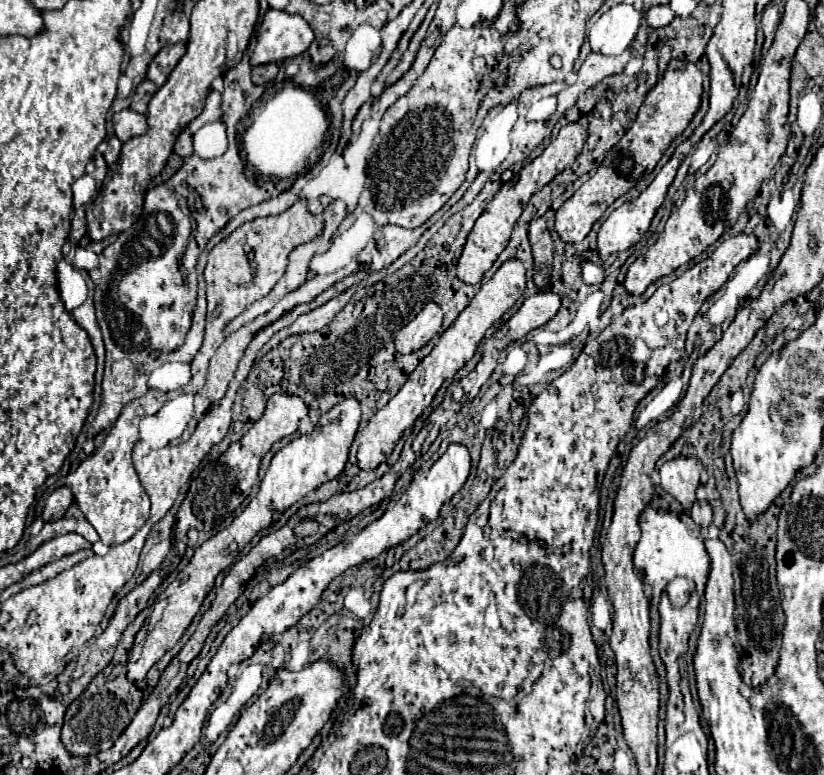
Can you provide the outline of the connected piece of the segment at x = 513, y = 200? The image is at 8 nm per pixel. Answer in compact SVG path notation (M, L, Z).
M580 123L564 125L558 131L558 137L552 139L552 143L544 149L543 153L520 169L520 173L516 174L518 175L517 177L514 175L512 179L517 179L514 183L512 183L511 179L502 185L492 201L486 205L484 213L478 217L474 229L468 235L468 241L466 241L464 251L462 251L462 257L458 259L458 277L460 277L460 280L468 283L468 285L480 283L480 279L492 267L496 257L506 249L510 233L512 233L512 227L518 221L518 217L522 215L525 205L529 202L530 197L532 197L532 193L536 193L540 187L550 183L564 169L572 167L574 159L582 151L584 141L586 141L586 129Z

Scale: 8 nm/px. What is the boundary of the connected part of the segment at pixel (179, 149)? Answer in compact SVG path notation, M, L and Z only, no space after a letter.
M184 129L174 145L174 153L178 153L180 157L190 157L192 155L192 135L188 133L188 129Z

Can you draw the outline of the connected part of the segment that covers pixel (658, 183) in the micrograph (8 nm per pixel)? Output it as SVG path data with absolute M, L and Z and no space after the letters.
M672 155L672 169L670 171L660 171L656 175L656 179L650 183L650 187L646 191L642 191L634 201L628 201L624 205L620 205L618 209L614 209L608 219L602 223L600 231L598 231L598 253L600 257L608 257L612 253L618 253L618 251L626 251L628 247L632 247L634 243L638 243L644 233L648 231L650 223L652 223L652 217L656 215L656 209L662 205L664 197L666 197L666 191L670 187L670 183L674 181L674 175L676 175L676 169L680 165L680 155Z

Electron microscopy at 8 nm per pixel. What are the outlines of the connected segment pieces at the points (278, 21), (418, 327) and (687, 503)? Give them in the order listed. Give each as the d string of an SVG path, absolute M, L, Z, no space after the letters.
M268 9L258 27L258 43L250 57L250 65L256 67L296 57L310 47L312 39L314 33L300 15Z
M428 303L406 327L396 333L396 351L412 353L422 349L442 327L442 311L436 303Z
M688 457L672 459L660 467L660 485L689 511L696 501L700 471L702 463L698 459L688 459Z

